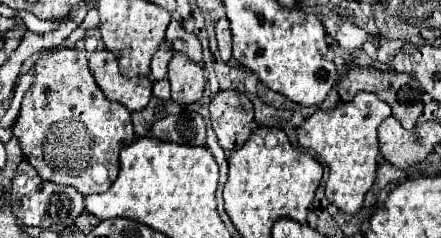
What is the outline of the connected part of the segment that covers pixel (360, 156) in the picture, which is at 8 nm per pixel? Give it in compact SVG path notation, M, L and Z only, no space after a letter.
M359 92L351 102L339 102L333 110L319 110L309 116L299 128L297 138L301 148L315 150L329 166L329 180L325 196L347 214L357 214L363 206L365 194L377 178L377 128L391 116L391 106L371 92Z

